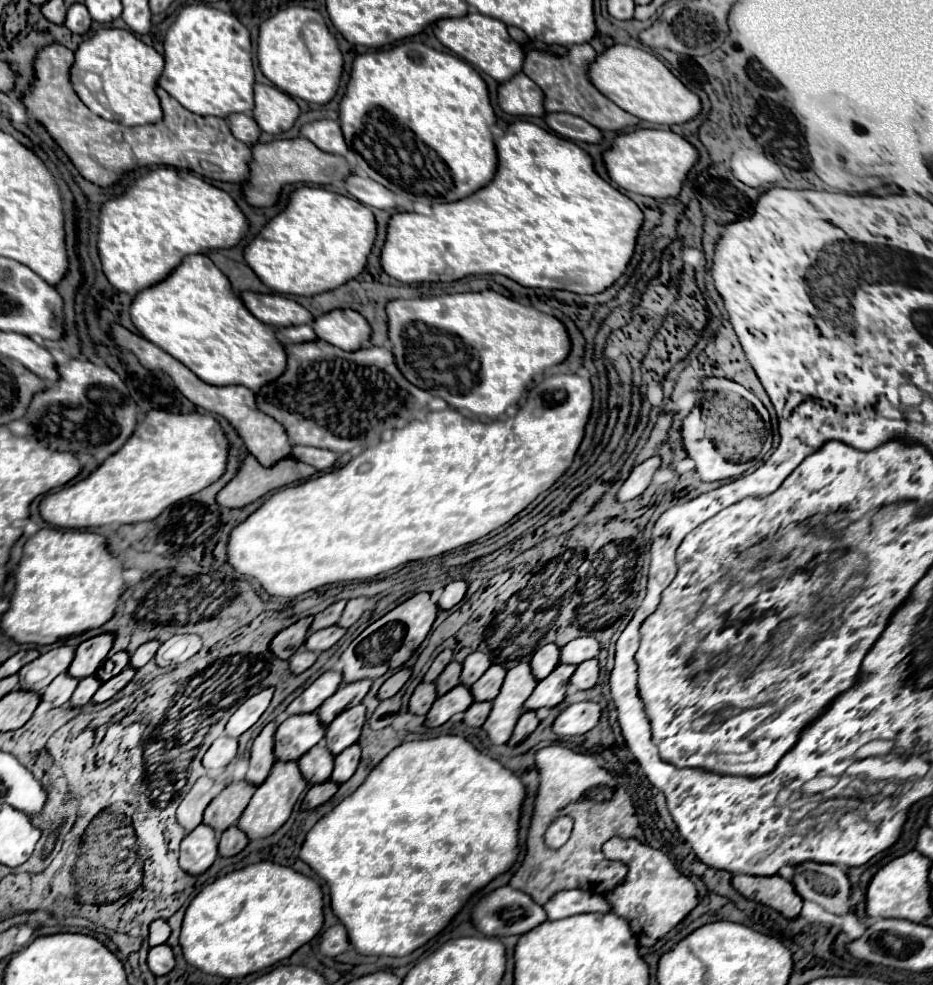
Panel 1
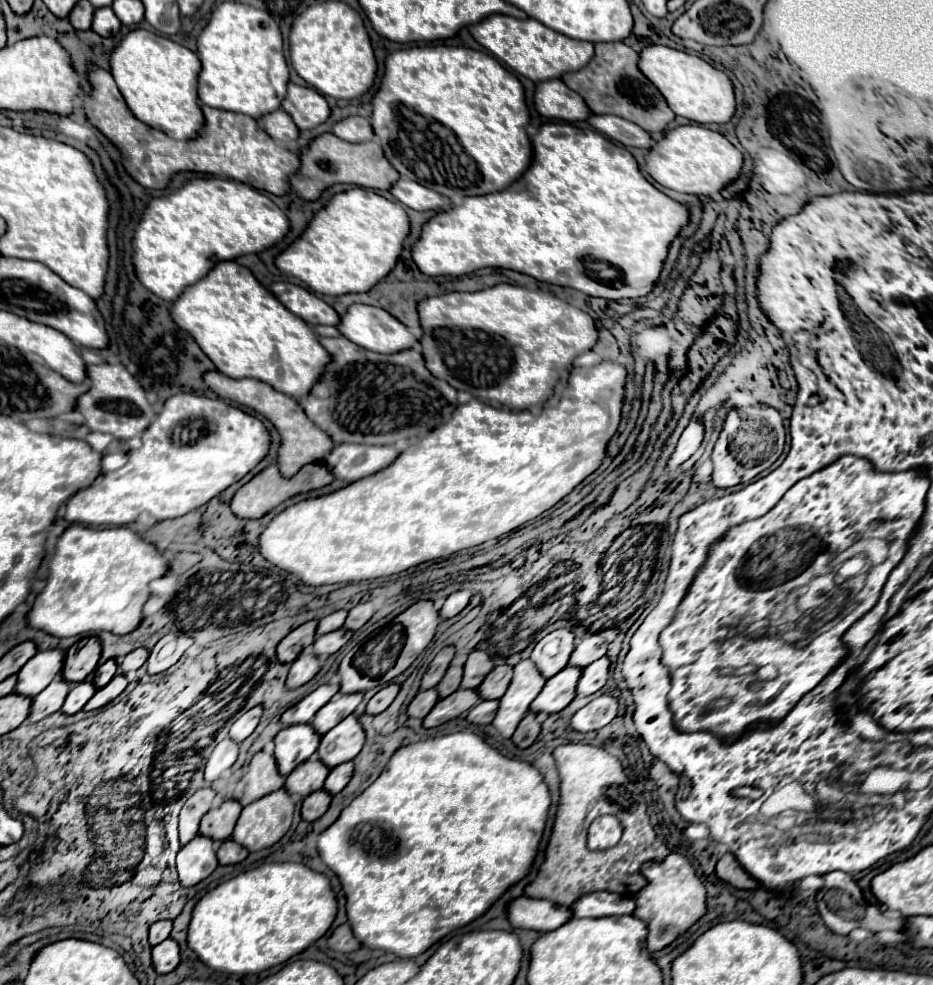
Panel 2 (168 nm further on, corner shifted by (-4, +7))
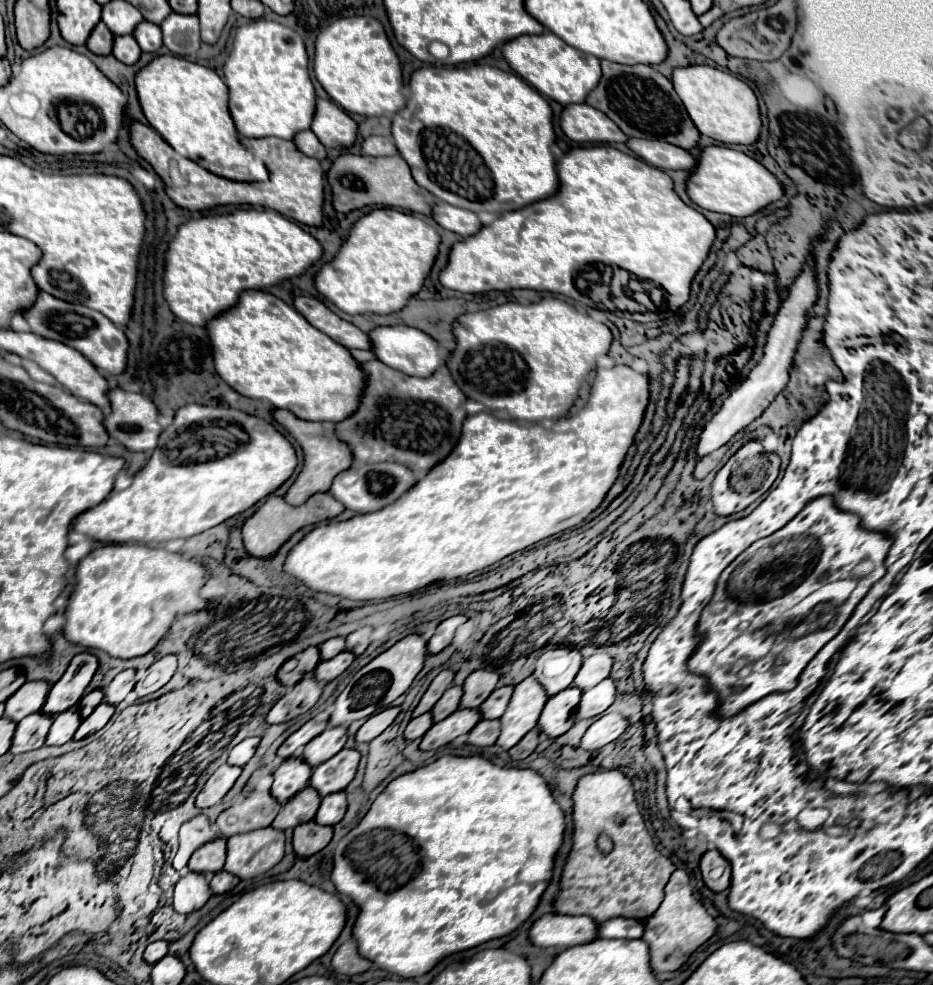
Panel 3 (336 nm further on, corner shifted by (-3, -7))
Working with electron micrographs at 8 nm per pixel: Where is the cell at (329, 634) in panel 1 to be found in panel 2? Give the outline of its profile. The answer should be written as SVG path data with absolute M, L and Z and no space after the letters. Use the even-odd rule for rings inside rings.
M346 628L332 630L332 632L316 638L316 642L312 644L312 650L314 650L316 656L330 656L330 654L338 652L350 640L350 636L352 636L352 632L346 630Z

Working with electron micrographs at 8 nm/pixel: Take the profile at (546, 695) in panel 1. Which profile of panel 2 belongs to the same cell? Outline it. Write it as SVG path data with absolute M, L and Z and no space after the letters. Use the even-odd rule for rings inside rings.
M566 666L562 670L562 674L552 676L546 682L546 686L542 688L542 692L538 694L538 698L534 698L530 710L536 714L538 712L554 714L554 712L560 712L562 708L566 708L576 696L576 684L578 684L580 672L582 670L576 666Z

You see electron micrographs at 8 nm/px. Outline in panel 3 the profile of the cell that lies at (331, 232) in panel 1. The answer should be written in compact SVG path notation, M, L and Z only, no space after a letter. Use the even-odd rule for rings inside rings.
M379 208L369 212L367 216L359 218L349 232L347 242L341 246L339 254L321 268L315 276L317 290L329 298L339 310L347 314L393 314L407 306L409 298L415 296L429 276L435 258L439 254L441 234L427 224L421 216L399 212L395 208Z

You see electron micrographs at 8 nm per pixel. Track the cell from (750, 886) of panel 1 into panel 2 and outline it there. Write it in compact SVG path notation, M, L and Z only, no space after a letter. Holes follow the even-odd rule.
M726 854L716 864L716 876L720 880L732 884L734 888L744 888L744 890L758 890L760 888L758 882L738 866L738 862L736 862L736 858L732 854Z

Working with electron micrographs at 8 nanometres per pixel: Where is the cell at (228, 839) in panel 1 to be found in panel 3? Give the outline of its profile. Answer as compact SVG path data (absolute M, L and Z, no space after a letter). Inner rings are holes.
M221 870L221 872L217 872L217 874L211 878L211 884L209 884L209 886L211 886L211 892L213 892L213 894L225 894L225 892L233 890L237 884L239 884L239 878L237 878L237 876Z

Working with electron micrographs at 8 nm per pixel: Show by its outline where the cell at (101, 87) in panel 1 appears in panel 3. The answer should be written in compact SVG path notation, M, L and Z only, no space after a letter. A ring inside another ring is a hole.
M159 56L135 76L135 84L149 124L181 156L227 180L257 182L269 178L267 166L241 142L229 112L229 88L215 70L181 56Z

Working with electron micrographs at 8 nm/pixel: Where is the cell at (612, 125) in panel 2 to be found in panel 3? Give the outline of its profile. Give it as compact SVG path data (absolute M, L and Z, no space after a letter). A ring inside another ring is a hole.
M633 138L627 142L627 146L635 154L639 154L645 162L649 162L661 170L693 170L697 166L695 156L691 156L687 150L673 146L669 142Z

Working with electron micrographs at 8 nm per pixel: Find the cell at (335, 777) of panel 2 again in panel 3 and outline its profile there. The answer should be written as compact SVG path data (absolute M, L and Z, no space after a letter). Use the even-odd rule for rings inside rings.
M335 792L329 794L321 800L321 806L315 814L315 822L321 826L335 826L337 822L343 820L347 810L347 802L345 802L345 792Z

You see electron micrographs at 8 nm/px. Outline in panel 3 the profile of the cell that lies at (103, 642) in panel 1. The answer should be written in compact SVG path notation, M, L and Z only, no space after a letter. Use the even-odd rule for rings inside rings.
M87 652L77 654L71 660L63 678L49 690L49 696L41 708L41 714L57 716L73 708L75 704L79 704L95 670L97 670L97 658L93 654L87 654Z

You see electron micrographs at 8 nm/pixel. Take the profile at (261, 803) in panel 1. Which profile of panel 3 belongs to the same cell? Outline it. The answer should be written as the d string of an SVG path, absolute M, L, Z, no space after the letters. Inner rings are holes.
M273 828L231 836L227 840L227 862L223 870L241 880L255 878L281 862L283 848L285 834Z

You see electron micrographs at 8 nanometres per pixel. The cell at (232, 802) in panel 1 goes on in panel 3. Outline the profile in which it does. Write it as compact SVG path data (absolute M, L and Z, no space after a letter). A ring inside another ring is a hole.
M217 838L207 846L201 846L189 860L187 868L191 872L199 874L215 874L223 870L225 864L225 854L227 854L227 838Z

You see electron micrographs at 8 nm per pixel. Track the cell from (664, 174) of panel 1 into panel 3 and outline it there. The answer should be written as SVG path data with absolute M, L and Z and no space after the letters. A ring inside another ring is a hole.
M709 146L699 156L697 170L693 170L687 180L687 192L691 200L705 210L745 218L783 198L785 188L781 180L755 158L727 146Z

